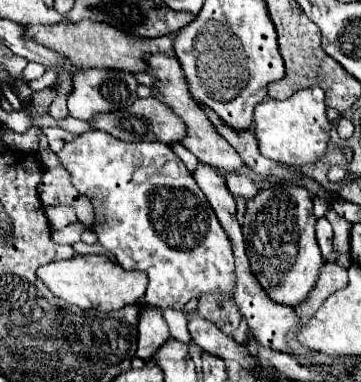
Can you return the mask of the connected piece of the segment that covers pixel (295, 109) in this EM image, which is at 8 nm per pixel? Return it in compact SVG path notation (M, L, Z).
M317 87L299 89L285 101L265 99L255 107L255 133L263 157L285 163L289 167L303 167L317 163L329 147L331 123L325 115L323 93Z

